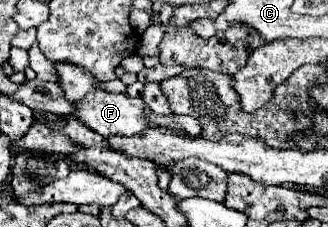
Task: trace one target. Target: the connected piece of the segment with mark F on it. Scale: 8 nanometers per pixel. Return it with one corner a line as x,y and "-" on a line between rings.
94,91
88,93
84,101
74,103
76,111
74,117
78,117
84,125
88,125
92,131
100,133
102,137
110,135
142,135
150,123
146,121
144,111
148,105
144,103
142,97
130,97
126,93
108,93
108,91

